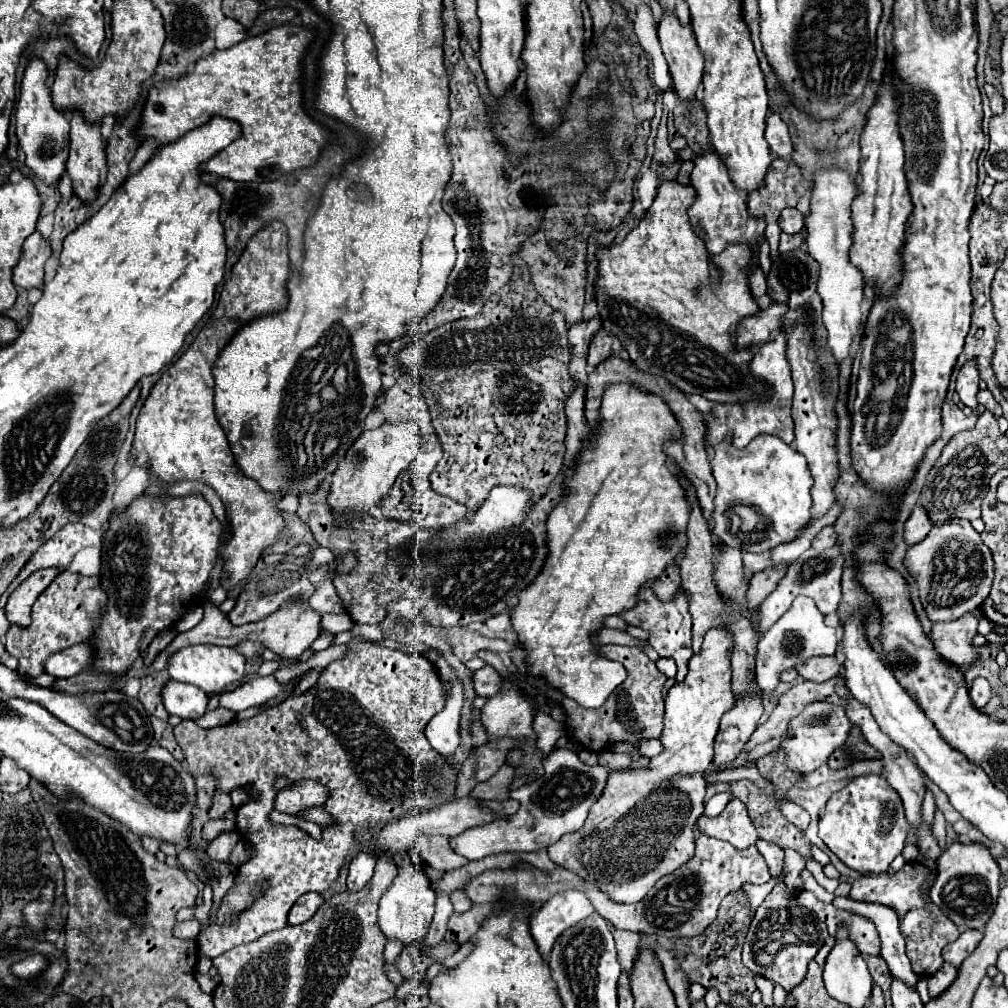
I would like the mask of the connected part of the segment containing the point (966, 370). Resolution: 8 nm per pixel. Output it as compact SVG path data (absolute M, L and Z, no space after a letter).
M969 359L961 371L957 373L957 393L961 397L961 401L975 409L979 403L977 403L977 391L979 391L979 365L977 365L977 359Z

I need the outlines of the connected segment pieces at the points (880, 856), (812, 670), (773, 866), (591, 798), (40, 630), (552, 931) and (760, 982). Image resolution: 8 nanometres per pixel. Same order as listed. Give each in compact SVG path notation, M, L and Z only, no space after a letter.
M877 775L855 777L845 789L831 795L825 813L819 819L819 837L851 869L861 875L885 873L891 861L903 851L909 823L905 819L901 797L889 783Z
M827 655L827 657L811 657L805 663L795 667L799 671L799 675L803 679L815 681L815 683L823 683L835 675L841 673L843 665L837 661L835 655Z
M758 839L755 844L760 853L765 857L772 877L781 874L784 865L784 851L771 842Z
M555 749L547 757L543 757L543 775L517 789L521 791L521 809L515 815L469 829L453 837L451 847L471 861L501 851L547 849L549 845L557 843L561 835L583 827L589 809L603 795L609 775L611 771L607 767L587 765L571 749Z
M61 571L55 577L55 581L35 601L33 611L31 611L31 625L29 627L11 625L7 635L5 635L5 649L7 649L7 653L11 653L19 661L17 671L25 673L27 677L43 675L45 673L45 661L51 655L55 655L57 651L63 651L65 647L83 643L83 641L87 641L93 635L95 627L101 623L101 615L103 615L105 607L107 607L107 595L105 595L105 591L101 587L99 577L85 577L85 575L77 575L77 573L71 573L71 571Z
M561 891L555 897L551 897L543 907L529 919L531 935L539 947L541 957L547 961L551 955L551 949L557 941L557 937L577 925L579 921L587 919L593 913L593 907L581 891Z
M755 975L755 985L757 989L763 993L763 1005L773 1005L773 999L771 999L771 991L773 991L773 981L765 979L763 975Z

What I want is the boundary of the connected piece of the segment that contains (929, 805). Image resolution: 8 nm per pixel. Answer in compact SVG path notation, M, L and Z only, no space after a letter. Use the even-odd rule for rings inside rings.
M926 791L925 799L923 799L923 805L921 805L921 821L923 821L923 825L931 827L931 825L933 825L933 817L935 817L933 794L930 791Z

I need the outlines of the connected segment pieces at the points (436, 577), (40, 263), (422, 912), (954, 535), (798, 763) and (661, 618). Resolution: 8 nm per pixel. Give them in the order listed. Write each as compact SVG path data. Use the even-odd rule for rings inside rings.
M599 317L591 321L577 323L569 329L571 343L571 361L569 375L575 379L575 389L565 399L565 415L567 415L567 437L565 437L565 463L557 473L557 479L549 485L547 493L535 503L533 511L529 511L529 519L513 529L499 531L489 535L487 539L473 539L473 543L461 543L461 547L451 547L449 551L437 553L433 547L433 533L419 529L415 523L401 523L389 519L375 519L367 515L357 521L355 527L341 527L339 521L331 515L327 505L329 493L329 477L313 491L303 493L299 499L297 515L311 527L313 537L321 547L329 547L333 555L343 555L345 551L357 551L361 555L361 563L357 563L357 571L345 575L345 579L333 579L333 585L349 609L349 615L355 623L379 623L385 619L385 611L389 603L397 599L411 599L427 605L425 619L435 627L465 627L469 623L487 621L489 617L509 611L509 601L519 595L525 587L529 587L535 577L541 573L547 553L545 553L545 519L549 511L563 499L565 483L571 477L573 465L579 461L579 453L589 445L593 435L591 427L585 419L585 379L587 379L587 351L591 337L601 329ZM369 575L387 575L381 587L369 587L369 591L361 591L361 583L369 579Z
M39 231L27 237L23 243L23 255L19 263L13 269L13 281L17 287L23 289L33 289L41 287L43 283L43 267L47 259L51 257L51 247L49 243L41 237Z
M403 865L399 867L399 875L393 881L393 887L389 887L389 891L381 897L379 927L387 939L399 941L401 945L407 947L411 943L419 943L427 935L433 911L435 911L435 893L431 891L427 877L417 865Z
M917 505L905 523L905 541L911 545L905 567L919 583L919 597L931 621L953 621L985 601L993 583L993 555L967 519L953 517L933 525L925 507Z
M811 703L805 707L805 711L791 719L789 731L785 733L785 739L781 741L781 749L787 755L787 765L795 773L809 773L815 771L829 759L829 755L841 747L849 735L849 729L853 723L845 715L845 711L833 703Z
M648 587L641 588L637 605L631 609L625 609L619 613L621 619L625 619L629 625L637 625L643 631L649 633L649 643L661 657L673 657L677 663L677 677L675 681L681 681L687 675L687 661L693 655L691 651L691 613L689 613L689 597L683 587L679 587L673 601L663 603L657 599L654 592Z

